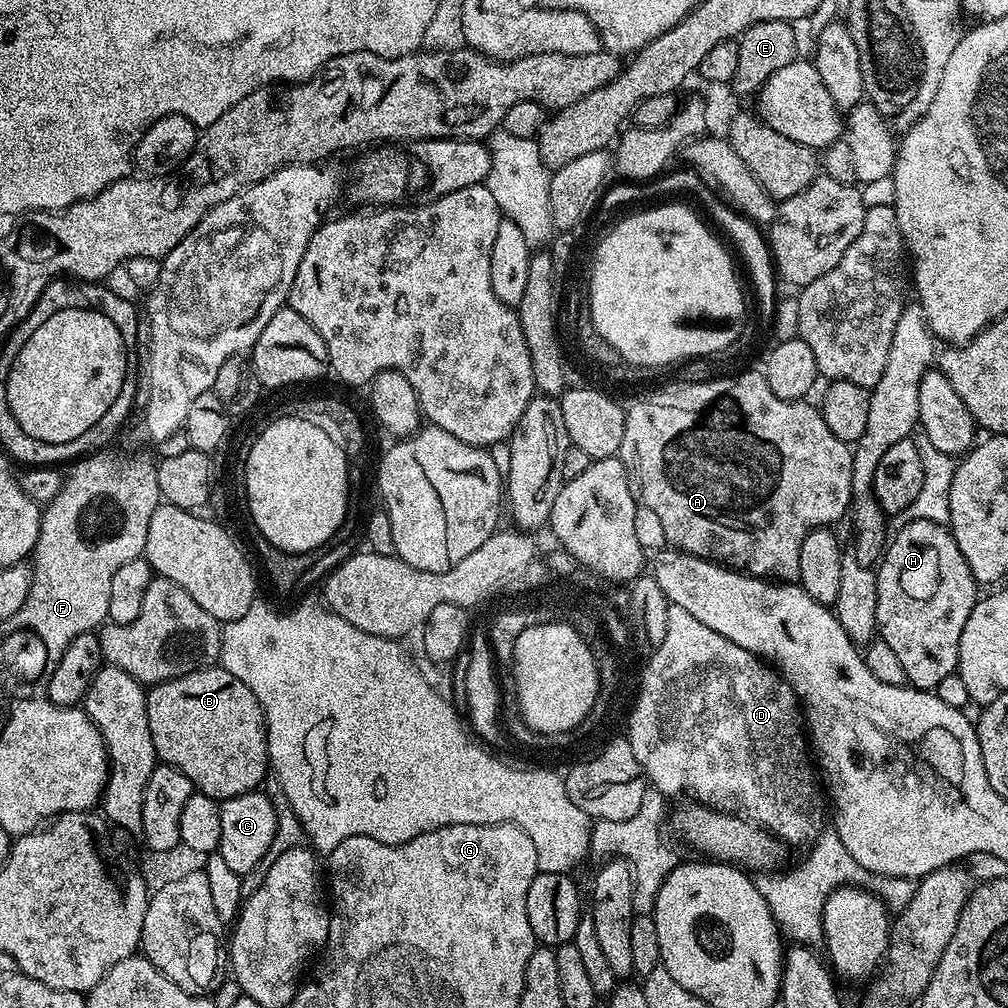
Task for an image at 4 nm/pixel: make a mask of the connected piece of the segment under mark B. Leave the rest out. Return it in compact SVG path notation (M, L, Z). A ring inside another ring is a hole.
M213 666L211 668L199 668L196 672L186 674L182 678L174 678L161 684L151 685L147 689L146 695L148 698L146 702L146 718L150 718L150 738L154 738L154 750L157 757L163 763L182 770L182 774L186 774L186 778L190 778L195 791L206 794L218 802L223 802L234 798L238 794L257 791L263 785L265 777L270 772L270 765L268 763L268 727L264 724L262 706L258 702L258 698L254 698L250 686L246 686L246 682L234 678L234 674L230 674L222 666Z

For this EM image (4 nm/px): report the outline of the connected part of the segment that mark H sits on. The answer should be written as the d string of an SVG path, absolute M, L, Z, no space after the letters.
M912 521L905 528L897 531L892 540L887 541L882 553L882 559L875 569L876 585L878 586L878 606L876 607L876 630L879 639L886 642L886 646L894 649L894 654L902 662L902 670L906 670L906 678L911 687L921 690L935 690L942 678L953 675L957 671L959 662L959 643L962 639L962 626L966 626L966 618L970 618L970 610L978 599L978 585L972 577L970 566L966 566L966 558L962 558L962 550L958 550L958 542L954 542L951 531L945 525L930 521Z

